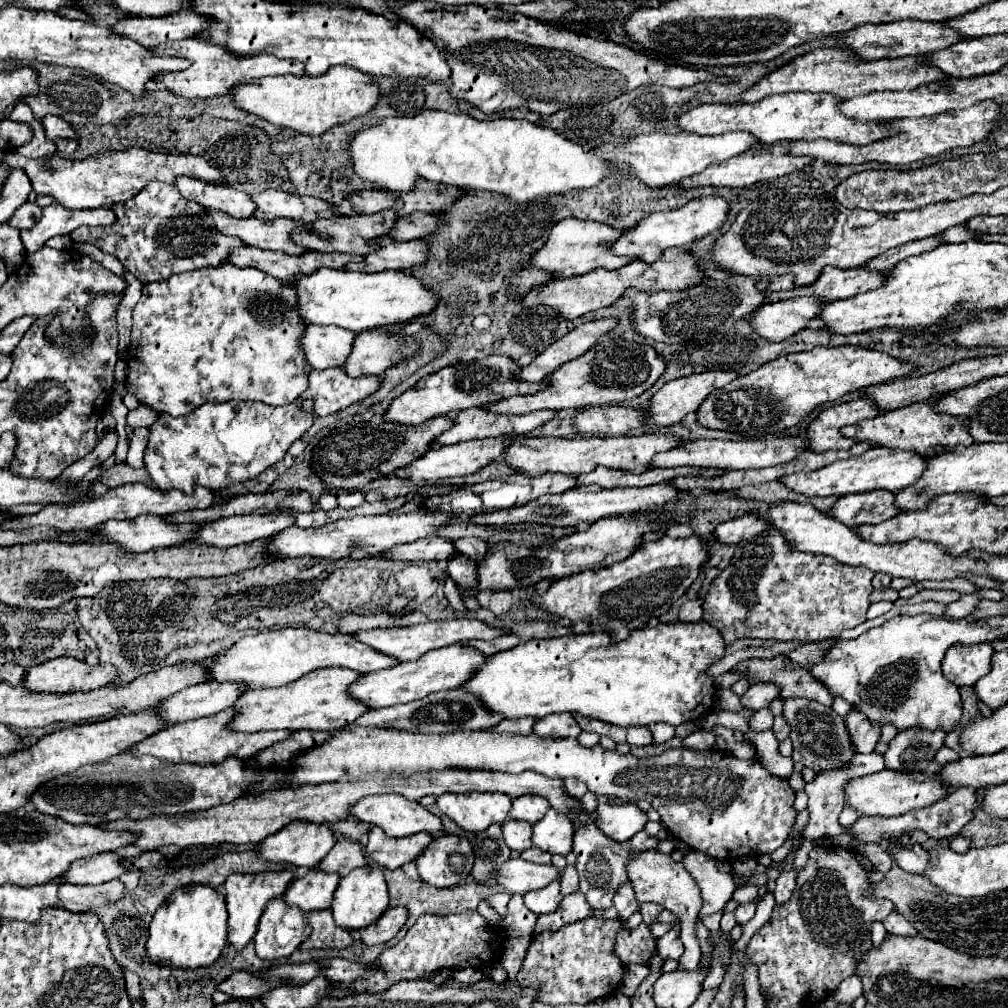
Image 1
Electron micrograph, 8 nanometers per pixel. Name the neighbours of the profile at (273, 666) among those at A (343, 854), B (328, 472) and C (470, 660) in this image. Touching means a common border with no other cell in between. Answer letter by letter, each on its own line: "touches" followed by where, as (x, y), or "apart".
A: apart
B: apart
C: touches (381, 669)

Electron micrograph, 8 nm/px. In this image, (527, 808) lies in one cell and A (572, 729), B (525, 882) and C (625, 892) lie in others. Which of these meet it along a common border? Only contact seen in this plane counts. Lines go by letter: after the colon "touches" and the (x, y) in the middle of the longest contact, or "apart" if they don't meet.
A: apart
B: apart
C: apart

